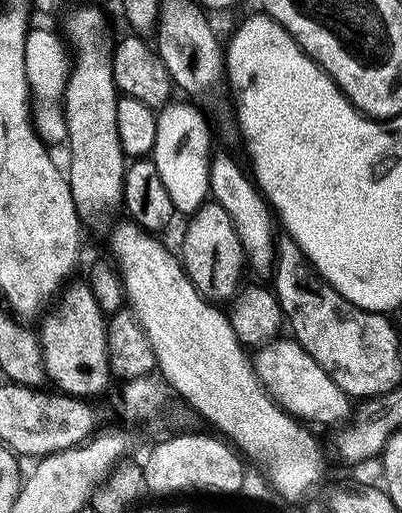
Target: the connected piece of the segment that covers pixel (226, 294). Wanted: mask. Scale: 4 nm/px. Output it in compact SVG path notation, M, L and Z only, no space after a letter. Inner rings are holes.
M210 200L199 205L198 211L189 219L186 226L186 239L182 242L180 257L188 276L206 301L215 304L233 303L243 289L242 277L248 274L246 253L240 236L232 224L232 216L224 212L217 202Z

